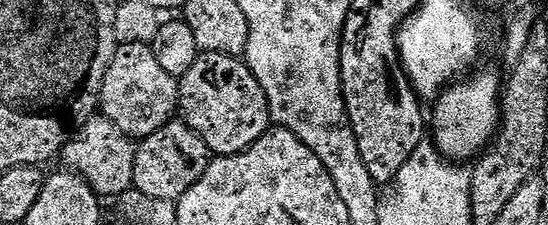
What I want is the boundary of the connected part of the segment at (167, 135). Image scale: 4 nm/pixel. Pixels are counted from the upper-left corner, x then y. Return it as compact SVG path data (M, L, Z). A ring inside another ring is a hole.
M170 120L154 134L140 139L135 156L133 186L145 193L146 199L178 199L196 183L211 161L211 151L198 134L184 120Z

